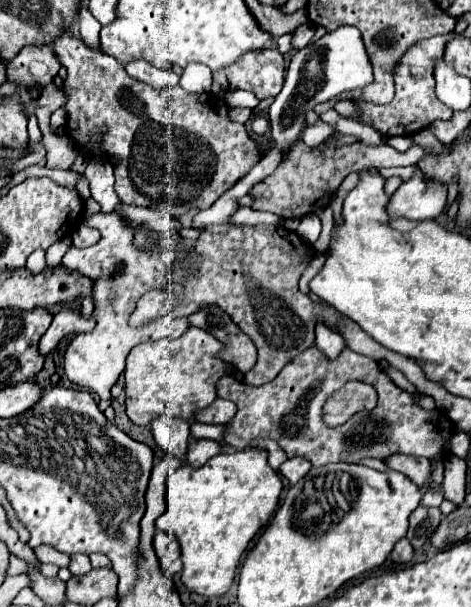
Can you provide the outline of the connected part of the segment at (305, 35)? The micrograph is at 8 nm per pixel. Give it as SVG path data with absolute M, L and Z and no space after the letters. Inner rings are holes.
M305 23L300 25L295 31L292 41L292 46L294 49L302 49L307 45L315 34L315 26L313 24Z

